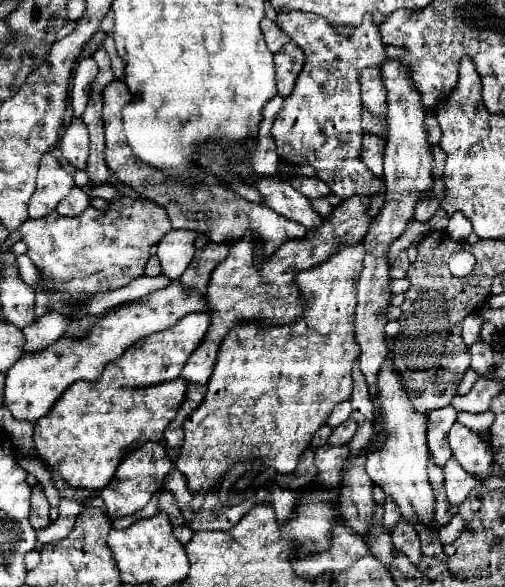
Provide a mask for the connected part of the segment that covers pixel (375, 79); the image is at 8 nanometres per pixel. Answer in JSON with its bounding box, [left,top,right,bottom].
[360,67,386,117]

